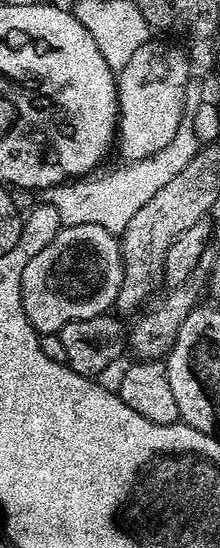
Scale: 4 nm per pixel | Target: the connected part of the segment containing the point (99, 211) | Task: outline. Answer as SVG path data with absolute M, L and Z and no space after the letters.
M186 114L178 124L174 138L170 139L162 150L141 160L125 163L125 168L118 168L106 176L96 174L91 178L81 178L43 189L43 203L54 207L63 227L96 225L118 236L124 232L134 214L142 206L146 206L146 202L150 202L150 198L154 198L154 194L158 194L158 190L162 190L162 186L166 186L170 178L175 178L190 163L190 158L198 154L200 147L201 142L194 134L194 120L190 114Z

